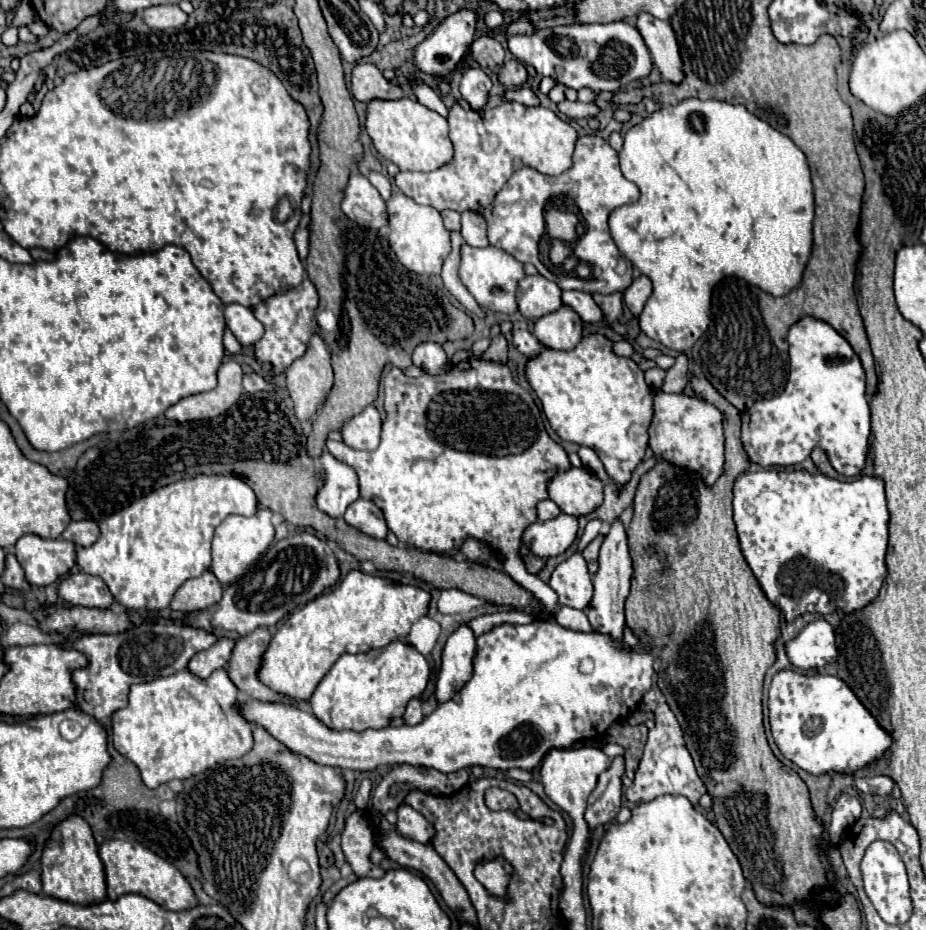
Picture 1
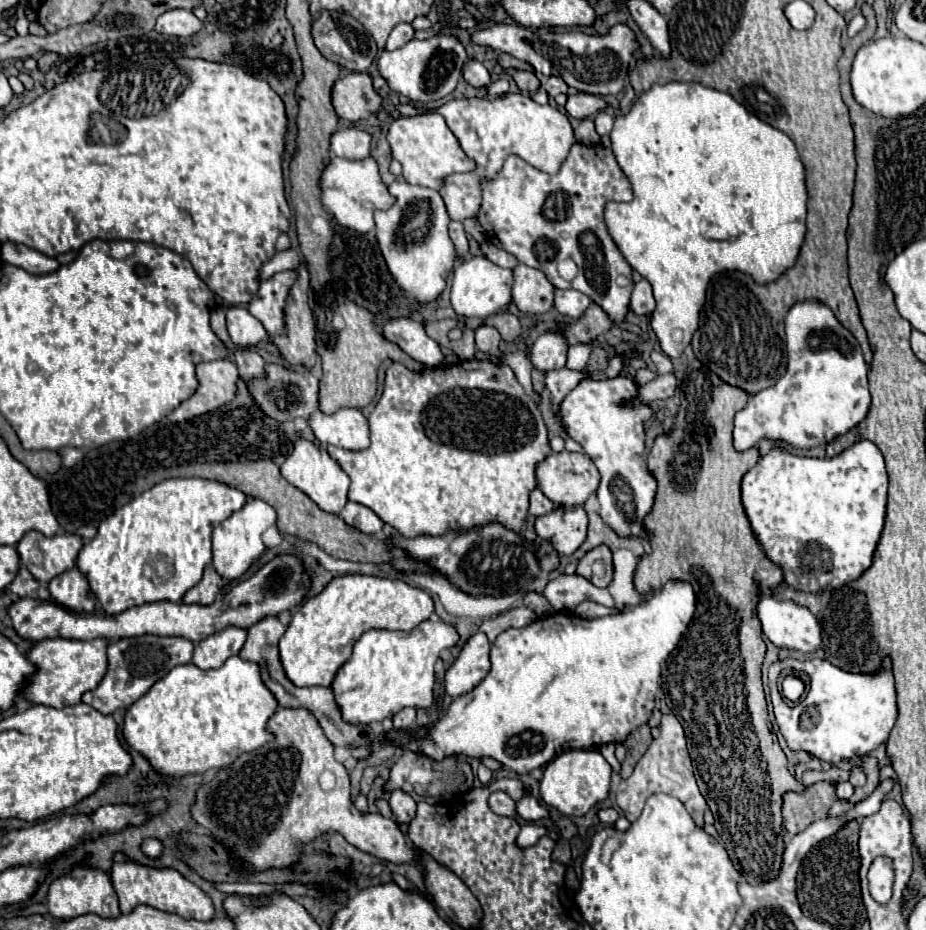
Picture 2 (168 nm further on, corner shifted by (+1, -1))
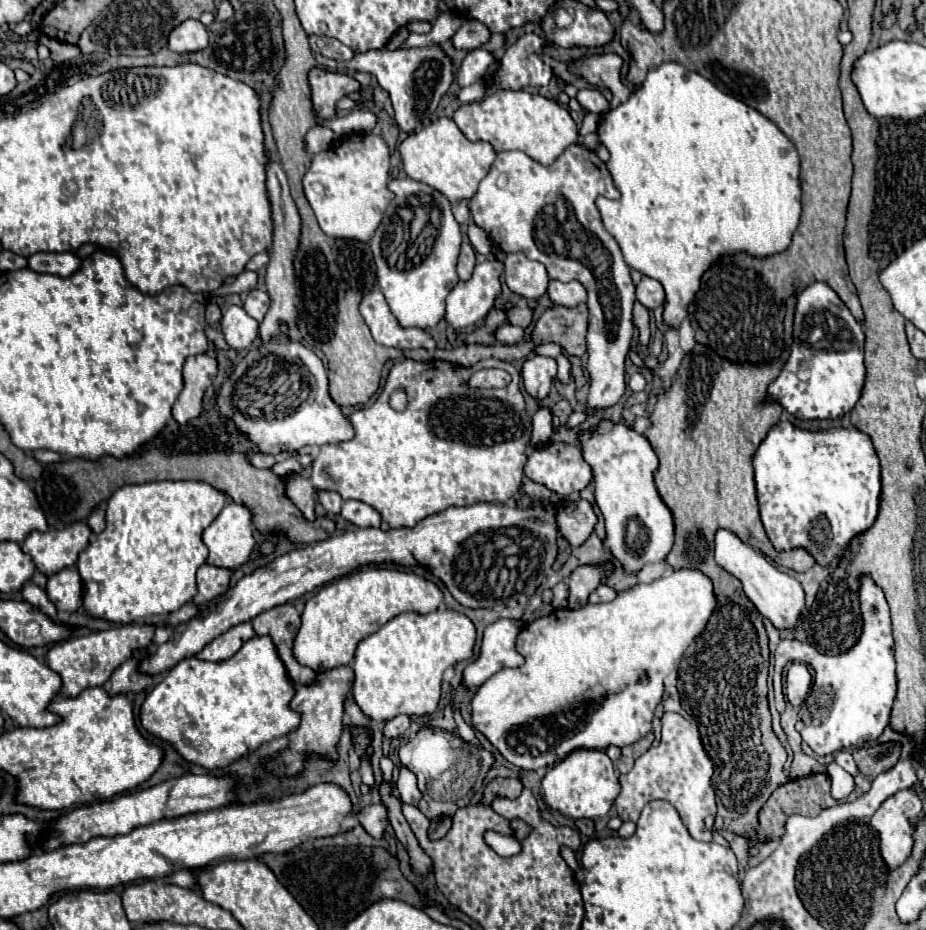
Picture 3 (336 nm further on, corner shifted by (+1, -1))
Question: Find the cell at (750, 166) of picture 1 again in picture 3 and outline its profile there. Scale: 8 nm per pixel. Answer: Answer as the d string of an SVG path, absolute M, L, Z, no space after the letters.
M661 63L659 67L651 69L647 79L643 81L643 85L637 87L625 103L621 103L619 107L609 109L607 113L601 115L597 135L599 135L599 141L607 147L609 155L611 155L607 161L607 169L613 177L615 187L621 193L621 197L617 201L611 201L605 197L597 199L597 207L601 213L603 225L619 243L625 263L631 269L637 269L639 273L653 277L663 285L665 295L667 295L667 307L665 307L663 319L667 325L679 327L681 321L687 317L687 301L691 301L691 297L695 297L695 289L699 289L699 281L701 281L703 273L707 271L707 265L711 265L711 261L715 261L715 257L723 257L723 253L737 253L737 251L747 251L747 253L755 253L755 257L765 257L765 255L773 255L773 253L787 249L787 245L791 243L791 237L797 229L799 215L801 215L799 157L797 157L795 145L779 131L779 127L773 121L769 121L765 115L761 115L753 107L745 105L743 101L723 93L721 89L717 89L709 79L701 77L699 73L689 71L687 67L683 67L679 63Z

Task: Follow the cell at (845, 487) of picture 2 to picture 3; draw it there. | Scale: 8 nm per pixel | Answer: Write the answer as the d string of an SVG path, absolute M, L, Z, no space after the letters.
M779 421L767 431L767 437L759 443L753 455L753 467L761 521L775 551L791 551L803 547L815 557L817 563L831 565L833 559L839 559L839 555L847 547L847 541L851 541L855 533L869 529L877 517L881 493L879 457L869 435L861 433L855 427L807 431L793 425L791 421Z

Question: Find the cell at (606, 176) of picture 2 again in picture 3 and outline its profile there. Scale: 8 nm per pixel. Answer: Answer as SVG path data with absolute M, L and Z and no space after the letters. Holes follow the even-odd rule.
M569 145L551 165L541 165L533 161L523 151L501 151L497 153L495 163L491 165L487 177L479 183L475 197L469 201L469 209L477 227L481 227L495 245L505 253L521 251L527 257L543 263L551 279L571 281L577 279L587 289L587 307L589 307L589 329L587 329L587 375L589 375L589 395L587 411L607 411L611 409L625 393L625 357L633 341L633 303L635 303L635 285L629 275L629 265L623 261L617 241L605 231L601 215L595 207L595 199L603 195L607 199L619 199L619 191L613 185L611 173L605 163L595 155L595 151L583 149L581 145ZM501 173L507 175L507 181L501 185ZM569 203L577 223L587 233L573 233L573 217L569 217Z

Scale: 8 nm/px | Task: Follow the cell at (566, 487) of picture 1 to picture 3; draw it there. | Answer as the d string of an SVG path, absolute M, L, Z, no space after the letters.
M547 443L541 449L529 451L525 475L561 497L585 489L593 477L581 449L569 443Z

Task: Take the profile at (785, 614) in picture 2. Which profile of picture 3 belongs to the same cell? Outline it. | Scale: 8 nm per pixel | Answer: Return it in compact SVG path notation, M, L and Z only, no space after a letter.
M717 529L715 533L715 561L721 569L725 569L727 573L731 573L741 581L745 595L751 599L757 611L763 617L767 617L777 629L791 629L797 625L797 617L805 607L805 593L795 577L775 569L759 551L741 541L729 529Z

